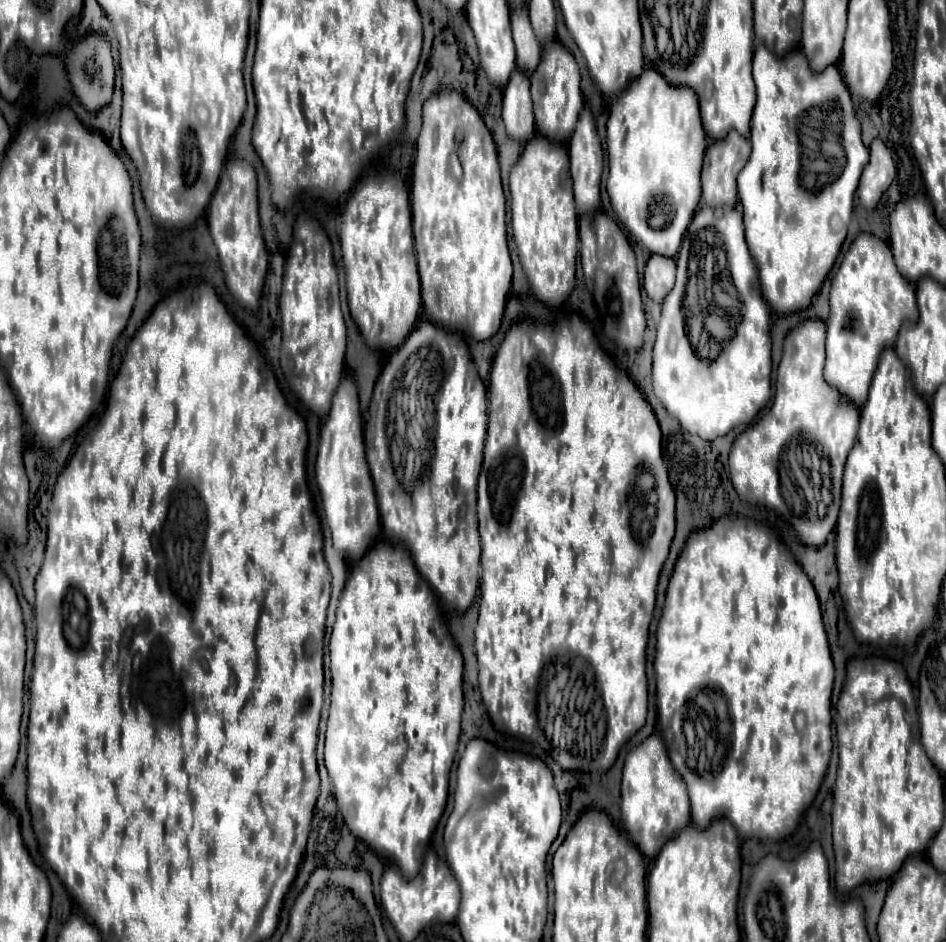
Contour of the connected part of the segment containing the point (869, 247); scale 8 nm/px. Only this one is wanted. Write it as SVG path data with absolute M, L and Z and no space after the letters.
M859 233L831 281L829 307L825 381L837 389L841 397L861 409L881 351L895 345L903 321L917 321L919 317L915 287L909 287L909 283L901 279L885 241L871 233Z

